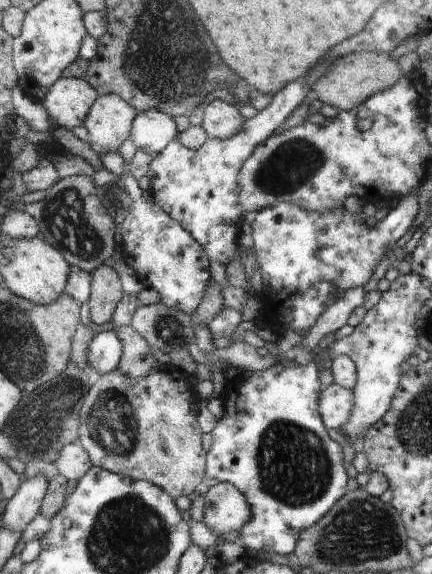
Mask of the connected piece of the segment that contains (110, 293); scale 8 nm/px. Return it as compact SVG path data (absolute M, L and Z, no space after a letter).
M103 264L92 271L91 289L87 301L90 309L90 321L95 325L108 323L114 317L118 301L123 295L122 277L114 267Z

